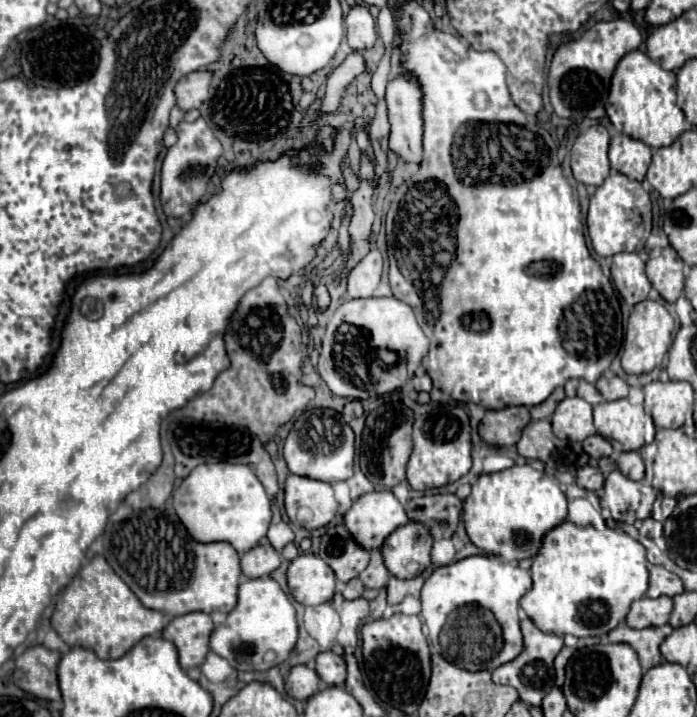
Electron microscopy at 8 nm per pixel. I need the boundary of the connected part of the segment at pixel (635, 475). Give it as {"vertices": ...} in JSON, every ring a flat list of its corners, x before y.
{"vertices":[[638,451,620,453,616,459,616,465,618,465,618,471,624,473,624,477,630,477,634,481,644,479,644,461]]}

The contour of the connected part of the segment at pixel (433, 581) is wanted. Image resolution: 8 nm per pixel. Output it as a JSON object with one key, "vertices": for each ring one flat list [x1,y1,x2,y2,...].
{"vertices":[[474,555,458,563,438,567,426,579,422,587,422,619,428,625,428,635,436,651,448,661,456,663,466,671,494,671,494,667,512,661,522,651,522,633,518,619,518,601,532,587,530,569,522,568,517,563,504,563,496,557]]}

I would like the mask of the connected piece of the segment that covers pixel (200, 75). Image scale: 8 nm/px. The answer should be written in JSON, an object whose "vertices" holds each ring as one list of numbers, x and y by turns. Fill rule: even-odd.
{"vertices":[[194,71,186,77,182,77,176,83,176,105,182,111,200,109,204,103,204,97,208,97,208,85,210,85,212,73,210,71]]}

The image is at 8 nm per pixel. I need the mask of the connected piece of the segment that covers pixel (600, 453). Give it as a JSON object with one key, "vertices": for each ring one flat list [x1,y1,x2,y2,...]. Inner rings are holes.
{"vertices":[[592,435,592,437,584,439,582,441,582,447,594,459,600,459,600,457,606,457,606,455,612,455,614,453,612,445,604,437,600,437,600,435]]}

